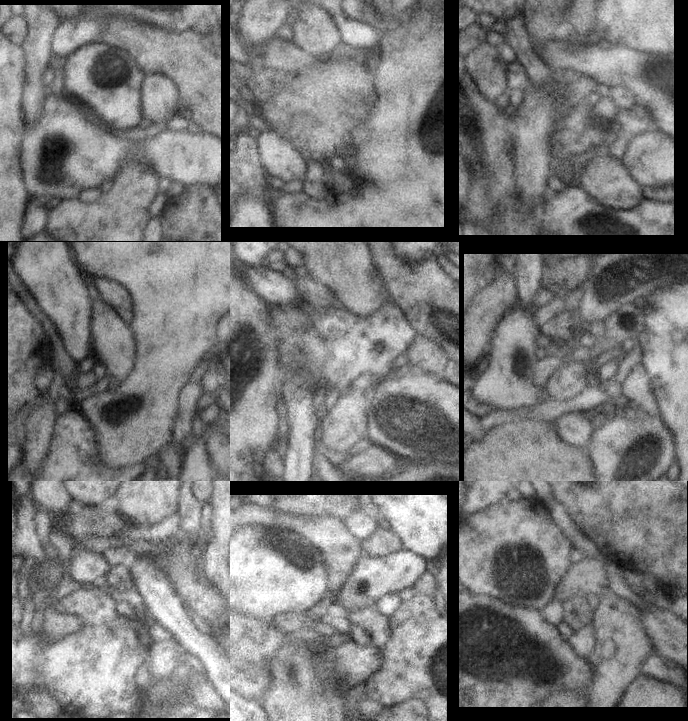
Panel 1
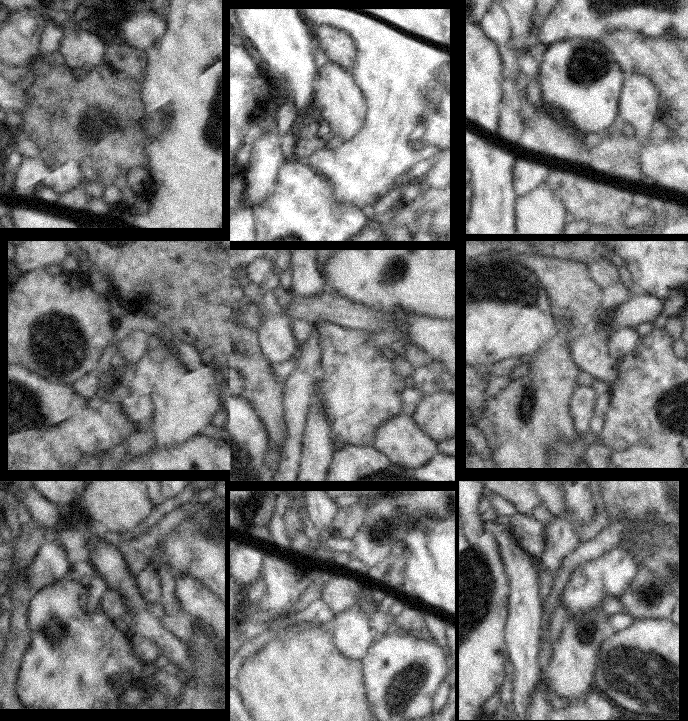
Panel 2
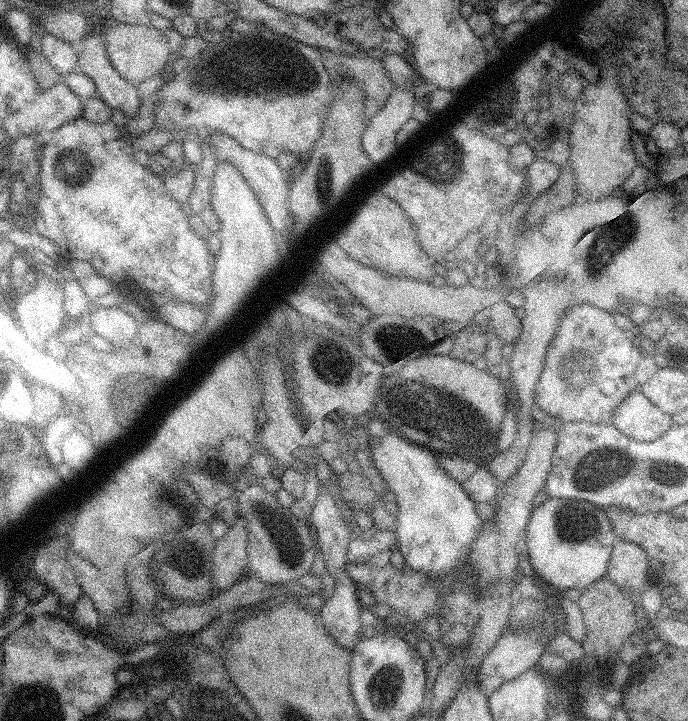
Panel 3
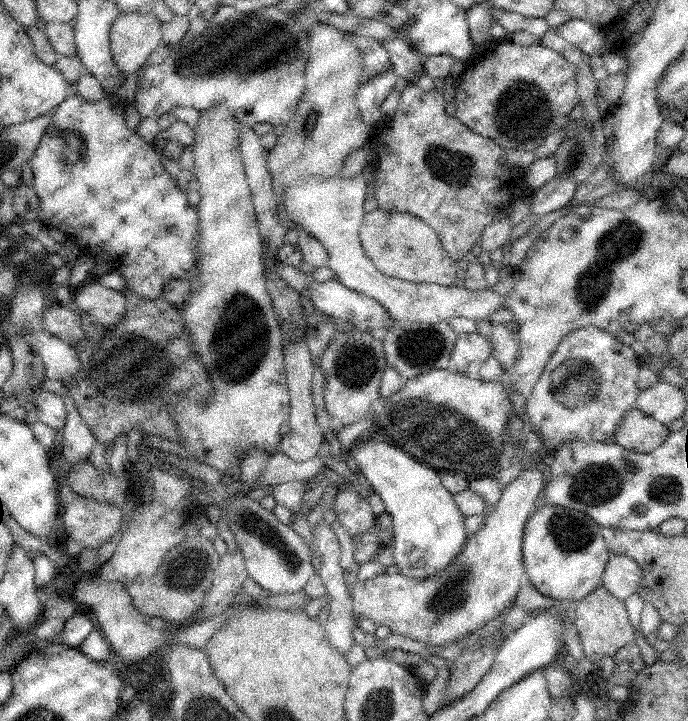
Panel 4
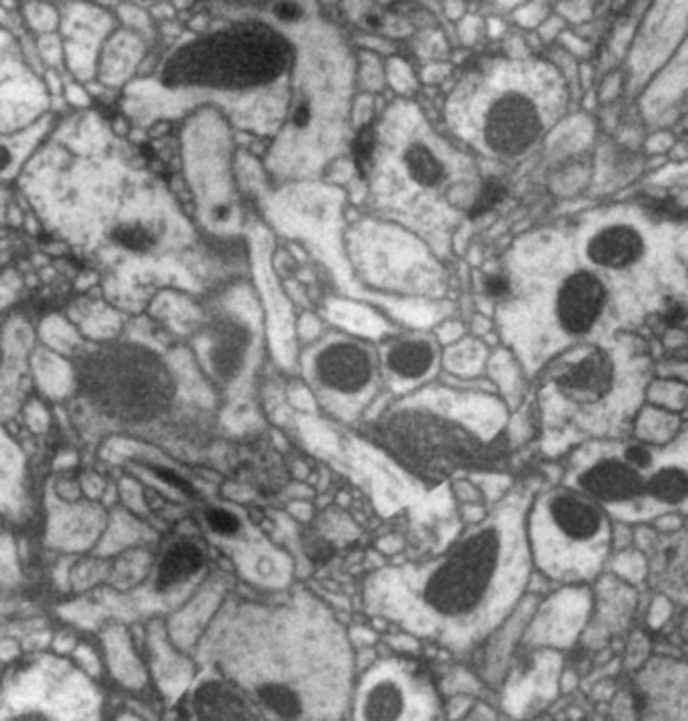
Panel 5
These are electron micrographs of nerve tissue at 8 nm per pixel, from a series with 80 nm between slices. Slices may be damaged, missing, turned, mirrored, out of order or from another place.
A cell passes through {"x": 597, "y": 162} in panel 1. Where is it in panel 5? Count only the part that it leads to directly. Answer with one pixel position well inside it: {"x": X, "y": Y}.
{"x": 652, "y": 425}

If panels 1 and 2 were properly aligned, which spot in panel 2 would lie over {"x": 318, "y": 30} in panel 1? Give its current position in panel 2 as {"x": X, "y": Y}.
{"x": 82, "y": 43}

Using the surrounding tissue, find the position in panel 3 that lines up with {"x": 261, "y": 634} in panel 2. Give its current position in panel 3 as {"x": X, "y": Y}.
{"x": 251, "y": 627}

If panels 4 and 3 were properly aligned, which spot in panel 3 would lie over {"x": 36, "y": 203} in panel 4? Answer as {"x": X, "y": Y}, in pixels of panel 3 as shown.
{"x": 37, "y": 222}

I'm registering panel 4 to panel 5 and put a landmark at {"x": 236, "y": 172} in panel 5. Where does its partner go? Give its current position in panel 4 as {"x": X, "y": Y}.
{"x": 246, "y": 163}

